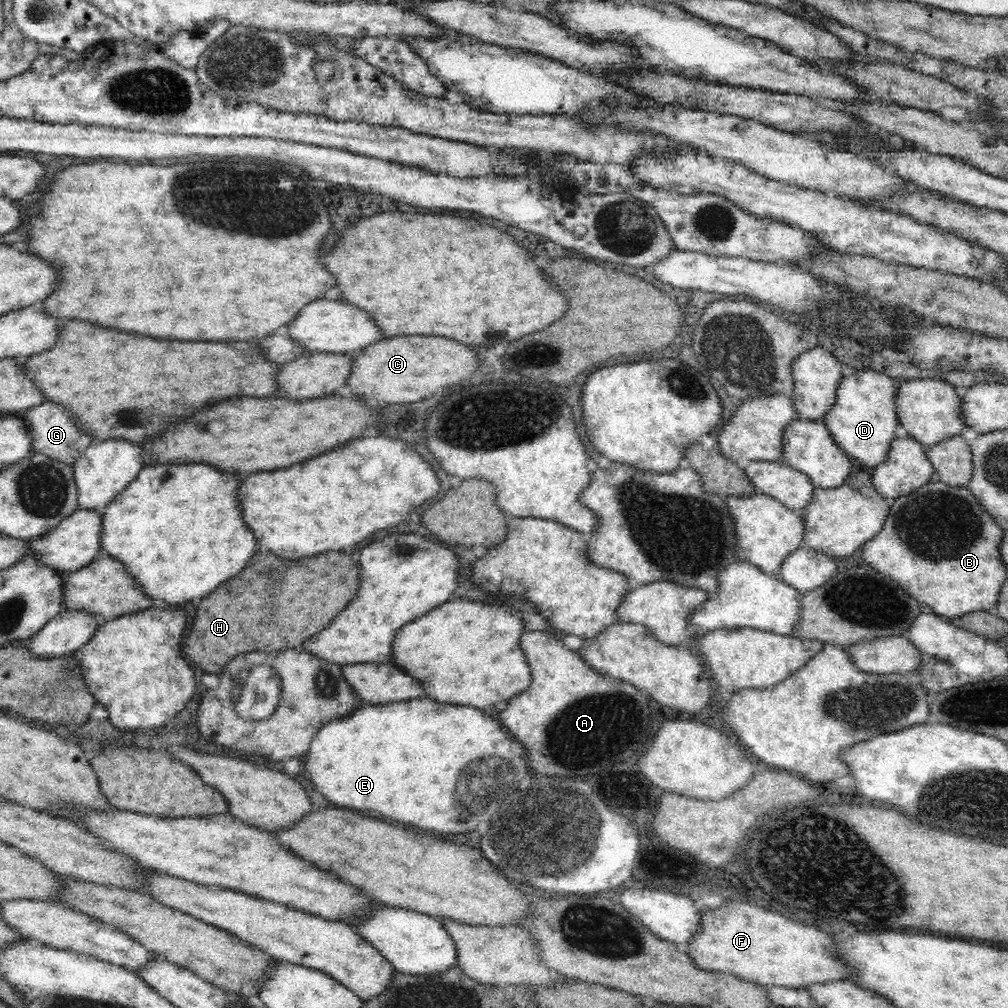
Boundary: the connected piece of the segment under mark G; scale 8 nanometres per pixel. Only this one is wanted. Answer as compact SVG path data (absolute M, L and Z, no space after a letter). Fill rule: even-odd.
M45 400L42 404L25 412L25 420L29 422L29 432L32 432L32 446L36 453L58 459L73 465L80 455L95 441L92 435L81 432L77 422L72 420L72 413L64 406L56 406L56 402Z

